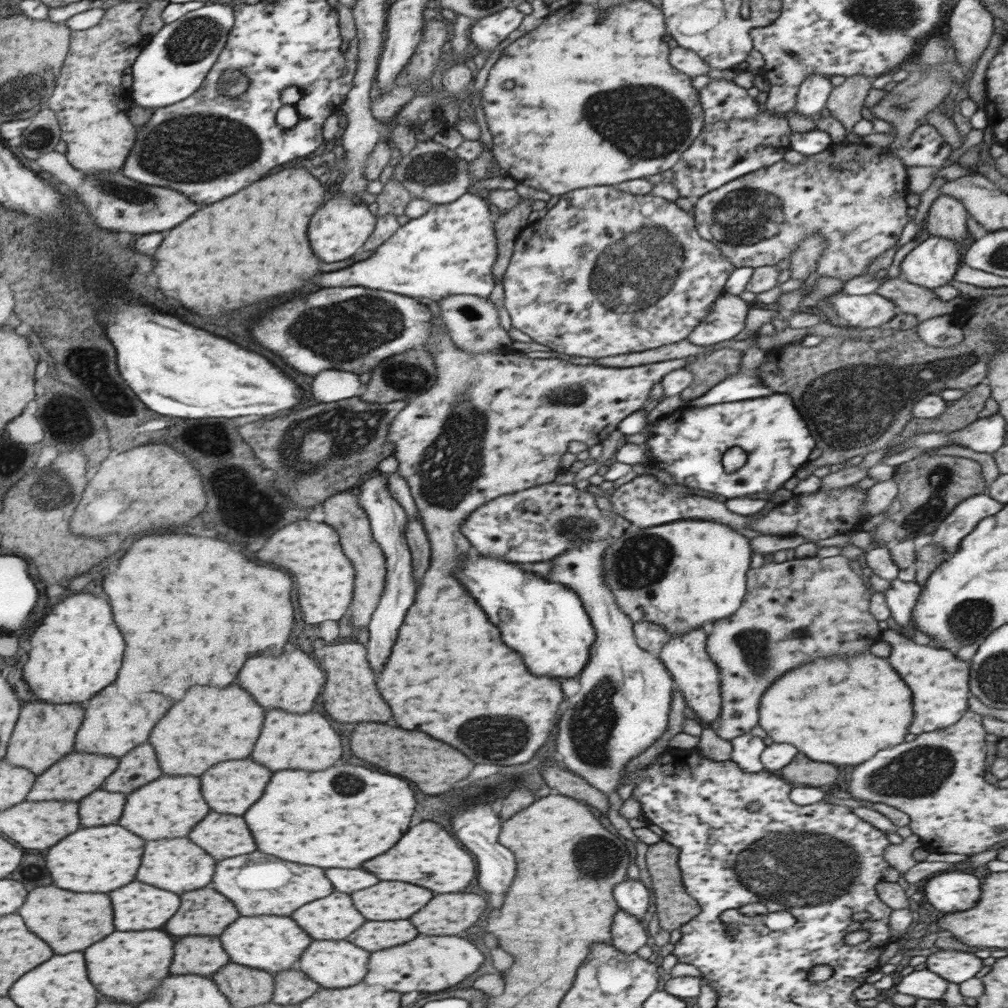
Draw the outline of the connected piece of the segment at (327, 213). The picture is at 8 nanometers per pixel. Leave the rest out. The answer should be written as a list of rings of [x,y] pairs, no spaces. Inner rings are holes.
[[[341,193],[330,196],[330,200],[326,200],[326,204],[318,208],[318,212],[314,212],[314,220],[310,222],[310,228],[308,228],[308,238],[310,238],[314,254],[322,262],[340,262],[340,260],[350,258],[352,254],[361,250],[364,243],[370,238],[377,219],[374,212],[368,210],[366,203],[361,203],[355,196]],[[318,236],[326,236],[326,240],[318,240]]]

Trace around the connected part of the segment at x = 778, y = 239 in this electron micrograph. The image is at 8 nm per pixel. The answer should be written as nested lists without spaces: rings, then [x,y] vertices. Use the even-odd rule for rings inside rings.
[[[849,142],[833,143],[829,148],[810,156],[810,159],[794,165],[784,160],[767,166],[766,168],[760,168],[754,172],[749,172],[740,178],[735,178],[726,184],[723,184],[717,190],[712,190],[700,196],[696,201],[693,211],[693,217],[695,218],[696,228],[698,234],[713,242],[721,250],[723,255],[735,266],[735,268],[758,268],[763,266],[777,265],[782,259],[790,259],[791,252],[802,242],[802,239],[810,236],[822,236],[827,240],[827,249],[823,252],[823,255],[819,259],[819,265],[817,272],[822,276],[836,277],[843,281],[848,281],[854,276],[862,275],[866,272],[866,268],[874,261],[880,254],[886,252],[886,250],[895,246],[904,230],[904,226],[908,224],[911,217],[908,216],[908,205],[906,204],[905,197],[908,190],[907,180],[907,167],[902,164],[902,161],[894,156],[889,149],[884,150],[877,146],[869,146],[866,143],[850,144]]]

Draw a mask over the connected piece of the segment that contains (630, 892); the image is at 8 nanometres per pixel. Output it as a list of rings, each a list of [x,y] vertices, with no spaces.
[[[627,878],[622,884],[614,886],[614,898],[620,910],[629,912],[642,921],[644,913],[648,911],[649,890],[641,880]]]

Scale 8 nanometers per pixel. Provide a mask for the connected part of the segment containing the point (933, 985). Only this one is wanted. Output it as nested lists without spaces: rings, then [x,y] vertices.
[[[928,970],[906,974],[900,980],[900,984],[896,986],[897,992],[902,992],[902,994],[915,996],[916,999],[936,1000],[938,1002],[941,1002],[946,988],[948,988],[948,981],[940,978],[934,972],[928,972]]]

